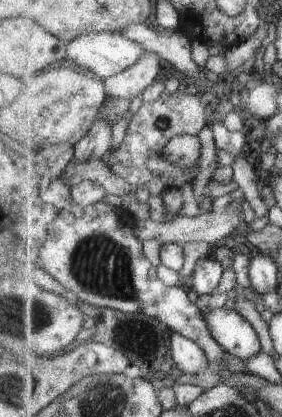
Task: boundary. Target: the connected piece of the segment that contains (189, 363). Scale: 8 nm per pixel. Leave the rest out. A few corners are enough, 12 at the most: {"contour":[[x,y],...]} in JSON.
{"contour":[[175,332],[170,346],[185,373],[211,369],[197,341]]}

